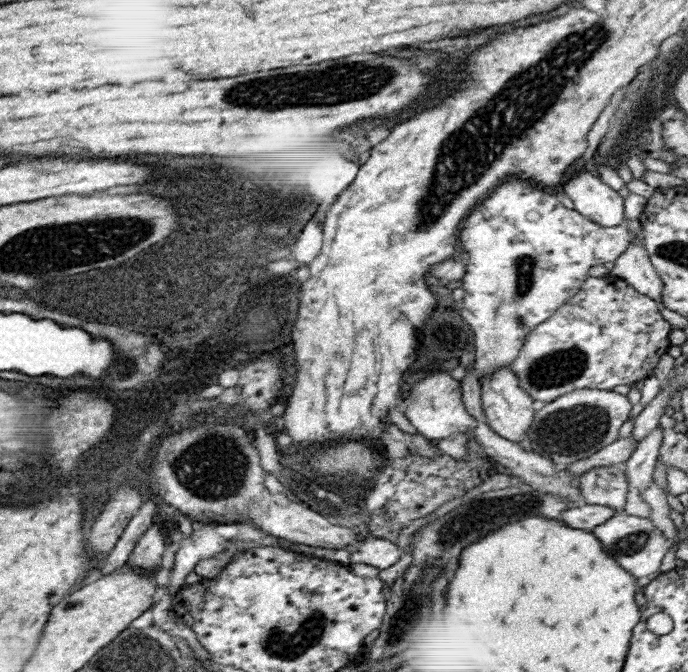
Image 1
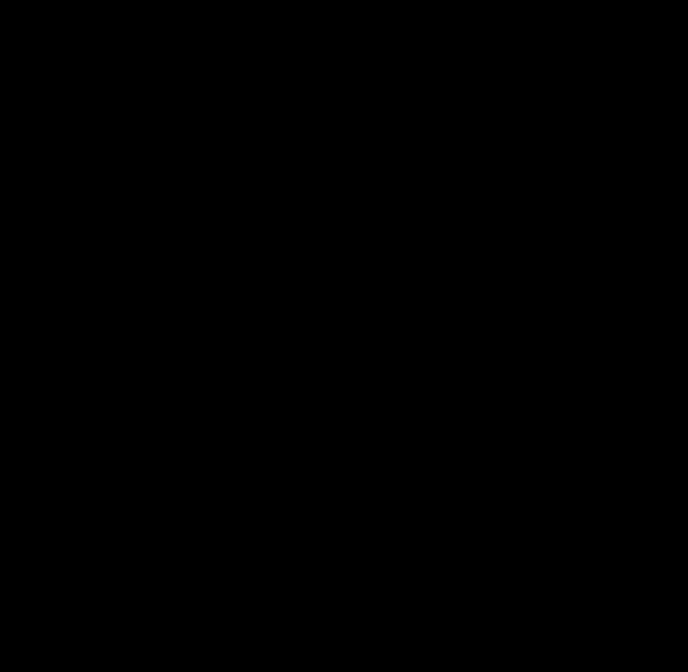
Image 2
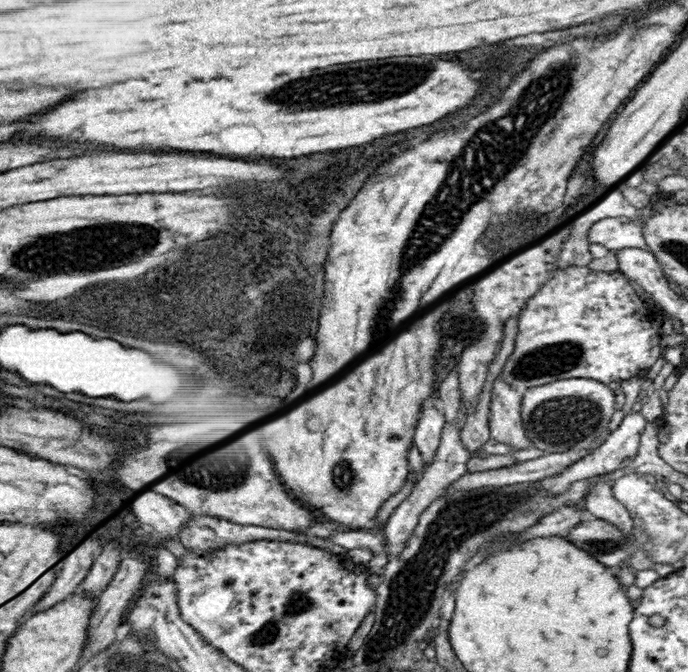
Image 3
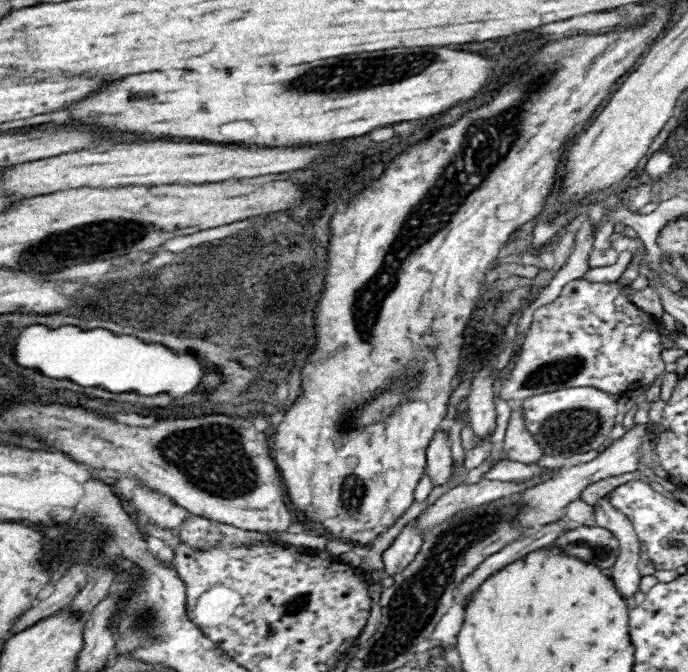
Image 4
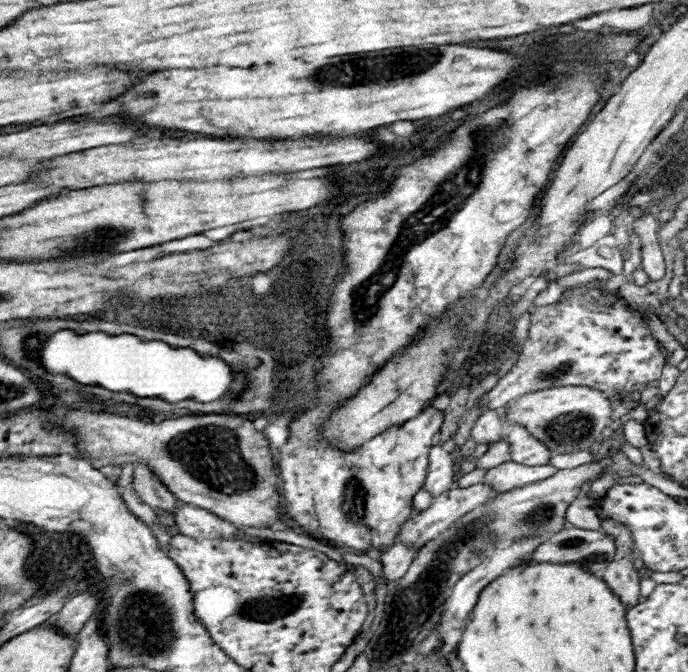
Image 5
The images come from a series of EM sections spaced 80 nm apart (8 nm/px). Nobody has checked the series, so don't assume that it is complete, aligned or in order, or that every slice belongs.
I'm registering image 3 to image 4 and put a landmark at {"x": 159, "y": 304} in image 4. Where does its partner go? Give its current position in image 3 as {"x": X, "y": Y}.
{"x": 165, "y": 312}

